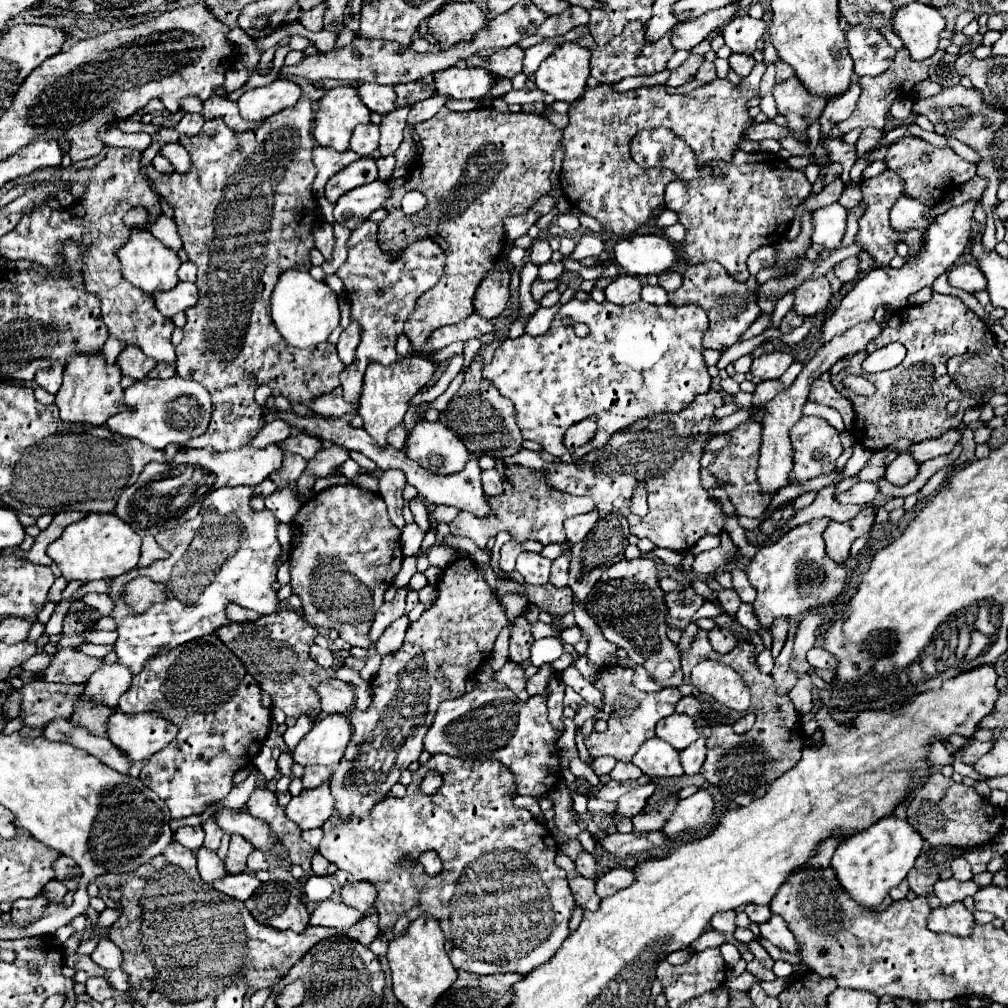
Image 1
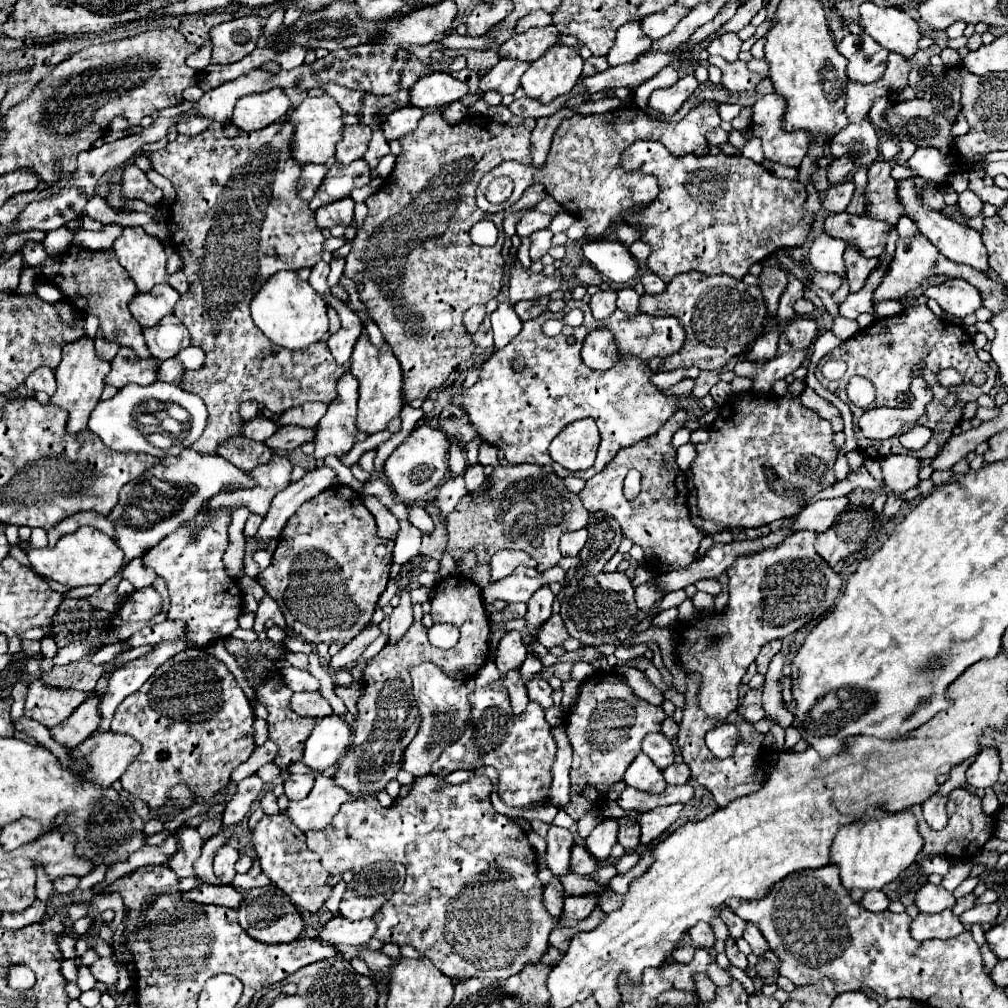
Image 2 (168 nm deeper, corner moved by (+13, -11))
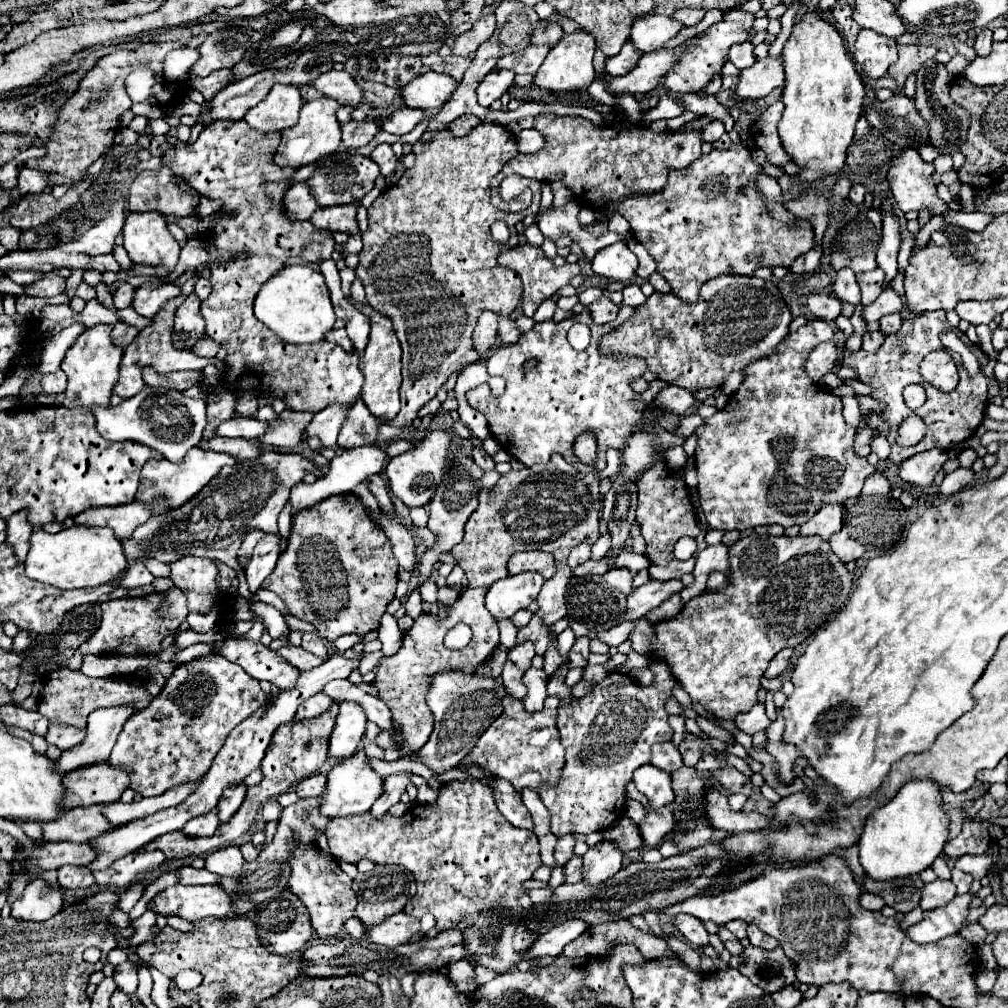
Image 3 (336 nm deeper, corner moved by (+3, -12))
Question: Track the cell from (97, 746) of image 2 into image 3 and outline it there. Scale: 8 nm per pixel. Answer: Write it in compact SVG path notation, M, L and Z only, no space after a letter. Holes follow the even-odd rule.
M107 762L79 768L63 776L67 796L63 796L63 814L75 806L93 806L119 800L127 788L127 772L113 768Z

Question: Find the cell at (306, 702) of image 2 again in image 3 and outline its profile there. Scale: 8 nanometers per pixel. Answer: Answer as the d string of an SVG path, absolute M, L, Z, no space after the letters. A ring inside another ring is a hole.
M319 692L319 694L307 698L307 700L299 706L299 710L297 710L297 714L295 714L295 722L305 720L305 718L315 718L315 716L323 714L323 712L329 708L331 702L333 702L333 700L331 700L327 694L323 694L323 692Z

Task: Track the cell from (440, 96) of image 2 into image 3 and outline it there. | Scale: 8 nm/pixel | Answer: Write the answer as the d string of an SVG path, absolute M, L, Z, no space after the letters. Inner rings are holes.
M427 72L411 80L411 84L403 86L401 92L403 92L405 106L427 110L427 108L441 108L457 86L459 82L447 74Z

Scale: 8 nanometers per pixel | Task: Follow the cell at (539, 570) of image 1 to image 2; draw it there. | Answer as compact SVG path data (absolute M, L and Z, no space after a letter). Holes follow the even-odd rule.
M517 567L509 577L499 583L491 583L491 597L483 597L485 603L503 599L505 603L527 601L539 587L563 581L565 571L561 567L551 567L549 571L537 571L533 567Z

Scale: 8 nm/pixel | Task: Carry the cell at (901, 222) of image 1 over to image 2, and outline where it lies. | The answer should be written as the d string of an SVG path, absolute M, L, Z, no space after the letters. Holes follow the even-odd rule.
M831 213L825 219L825 231L831 237L845 239L853 243L865 257L881 257L885 251L885 243L891 235L887 223L871 219L867 215L857 217L849 213Z

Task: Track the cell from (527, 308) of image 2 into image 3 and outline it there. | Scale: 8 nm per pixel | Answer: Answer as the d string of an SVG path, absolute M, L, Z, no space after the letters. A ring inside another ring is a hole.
M545 300L541 306L539 306L539 310L535 312L535 316L533 316L533 320L535 322L541 322L541 320L551 320L551 316L555 314L555 310L557 310L557 304L555 304L555 300Z

